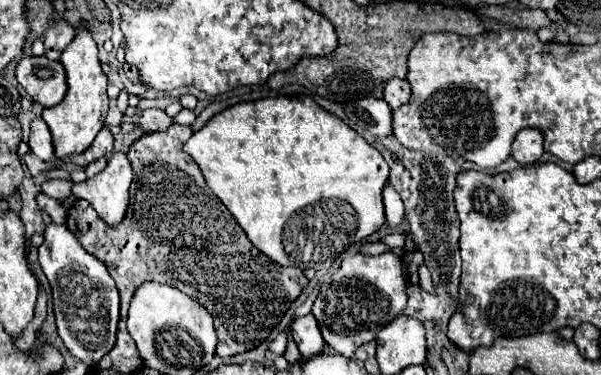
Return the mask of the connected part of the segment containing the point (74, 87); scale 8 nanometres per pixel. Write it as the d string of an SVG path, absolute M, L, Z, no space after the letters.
M84 27L76 29L76 39L66 47L60 61L68 75L68 93L62 103L58 103L56 107L48 107L42 113L42 119L46 121L52 133L56 159L64 159L68 155L86 151L92 145L96 133L104 127L104 119L108 113L108 95L106 95L108 83L98 61L98 47L90 37L88 29Z

